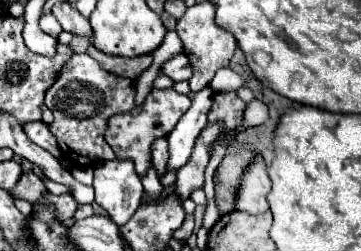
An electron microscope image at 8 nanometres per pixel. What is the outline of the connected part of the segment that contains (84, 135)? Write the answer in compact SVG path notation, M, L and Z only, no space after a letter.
M74 54L68 60L68 64L62 68L58 80L46 92L46 102L44 102L54 114L50 132L58 140L62 158L72 166L78 164L88 166L98 160L114 160L114 152L104 140L106 122L114 114L128 112L134 106L134 96L136 96L134 80L106 72L88 54Z

